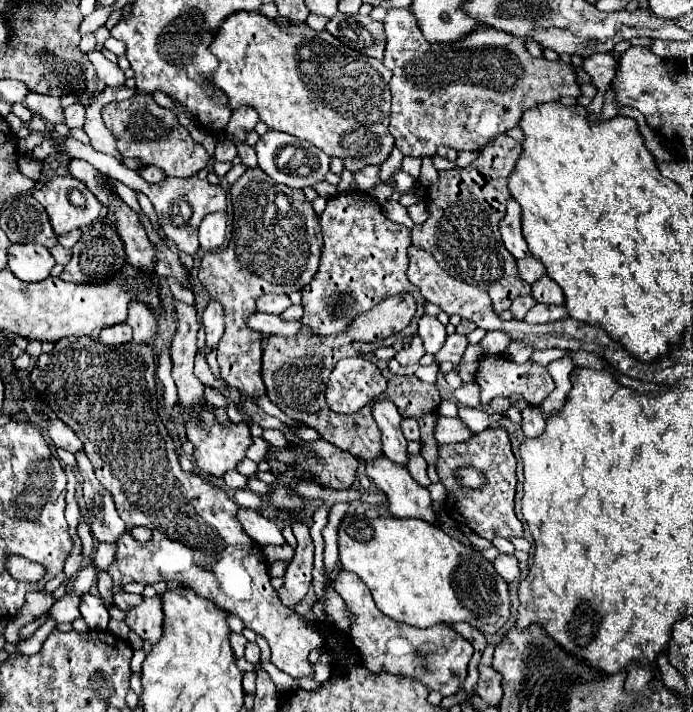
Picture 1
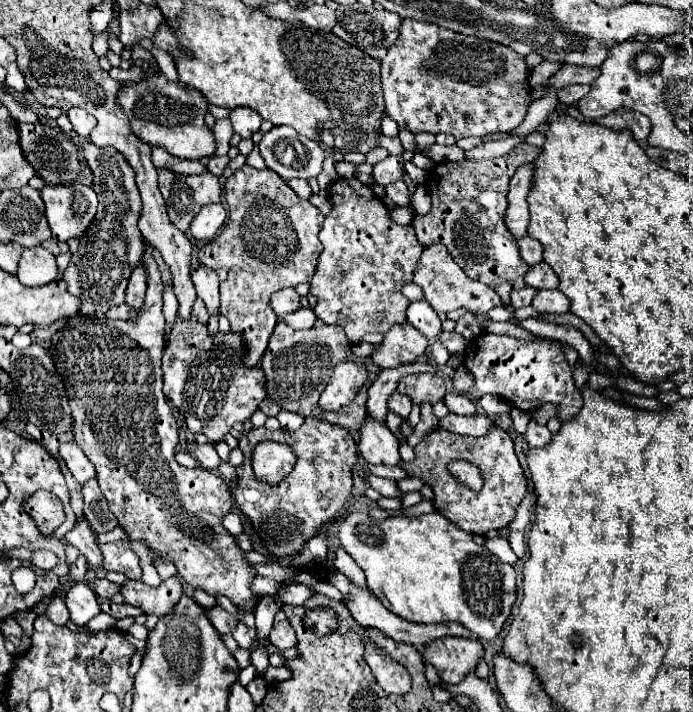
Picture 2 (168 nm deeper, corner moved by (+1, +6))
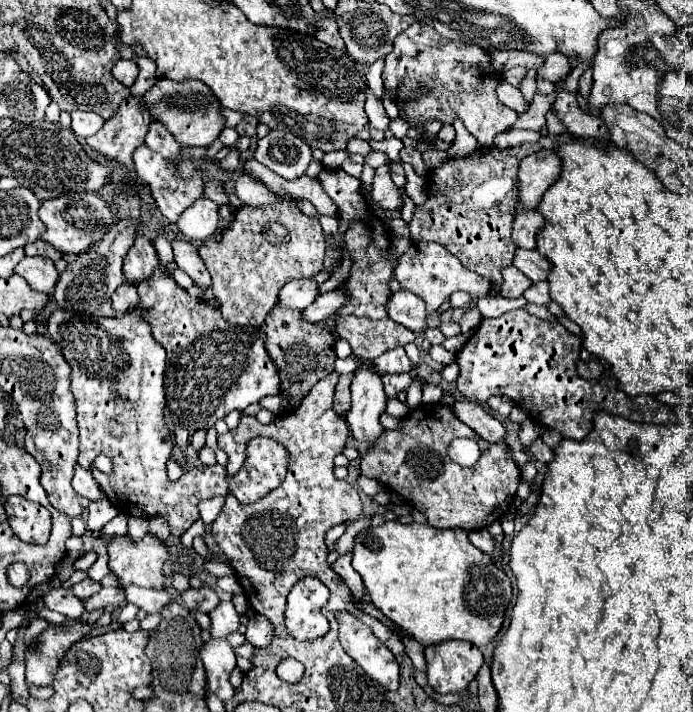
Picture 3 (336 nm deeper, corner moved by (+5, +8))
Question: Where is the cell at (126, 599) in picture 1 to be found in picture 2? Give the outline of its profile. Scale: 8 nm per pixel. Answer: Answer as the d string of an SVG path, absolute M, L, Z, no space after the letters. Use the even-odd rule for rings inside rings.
M96 578L94 580L94 592L100 600L108 600L112 598L116 592L120 592L120 586L114 582L108 582L106 578Z

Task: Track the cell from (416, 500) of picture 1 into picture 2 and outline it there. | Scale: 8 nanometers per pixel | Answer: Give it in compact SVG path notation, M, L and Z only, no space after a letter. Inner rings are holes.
M366 414L362 428L358 430L358 452L370 464L396 466L400 462L398 454L400 440L390 432L390 428Z

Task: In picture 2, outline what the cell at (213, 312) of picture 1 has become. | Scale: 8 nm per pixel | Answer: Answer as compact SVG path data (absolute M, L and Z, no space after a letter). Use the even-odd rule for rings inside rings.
M200 264L196 270L192 270L192 282L196 286L196 294L206 302L208 312L218 314L218 306L220 306L218 274L212 268Z

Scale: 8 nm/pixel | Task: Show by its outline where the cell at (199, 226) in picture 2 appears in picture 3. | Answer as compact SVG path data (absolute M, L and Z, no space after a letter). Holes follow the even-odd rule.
M198 198L178 218L178 228L188 240L206 240L218 230L218 204L210 198Z

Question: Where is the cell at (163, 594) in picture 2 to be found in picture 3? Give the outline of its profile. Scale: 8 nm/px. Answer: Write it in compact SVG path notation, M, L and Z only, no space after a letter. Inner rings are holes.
M148 534L146 538L132 542L128 536L122 538L114 538L108 546L108 566L112 570L112 574L120 580L120 586L126 588L130 584L134 586L142 586L142 588L154 588L154 590L164 590L168 584L168 572L164 570L164 562L168 558L168 548L164 546L164 542L158 542L158 538L154 538L152 534Z

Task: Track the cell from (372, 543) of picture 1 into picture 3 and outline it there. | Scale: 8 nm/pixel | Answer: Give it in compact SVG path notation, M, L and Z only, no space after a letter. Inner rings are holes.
M398 522L370 526L356 536L352 566L364 578L370 600L424 646L444 640L466 640L478 648L486 646L498 634L512 596L506 572L468 540L466 530L458 528L442 530L430 524L406 526Z

